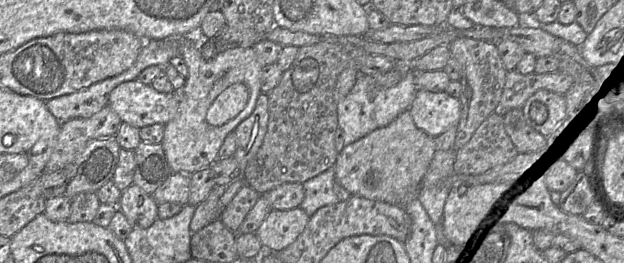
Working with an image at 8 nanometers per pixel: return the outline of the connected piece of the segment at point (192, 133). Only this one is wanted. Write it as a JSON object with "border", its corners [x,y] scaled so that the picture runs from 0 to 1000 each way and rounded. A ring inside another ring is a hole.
{"border":[[[319,114],[311,137],[287,144],[285,213],[295,224],[301,255],[301,289],[287,350],[287,403],[277,452],[263,475],[260,555],[271,639],[276,654],[306,665],[338,627],[349,605],[349,578],[362,517],[410,407],[418,354],[418,289],[421,251],[415,240],[404,179],[383,179],[349,202],[341,224],[329,228],[321,198]],[[388,316],[399,342],[399,376],[393,411],[373,452],[354,479],[338,479],[330,460],[330,433],[343,376],[369,323]]]}

